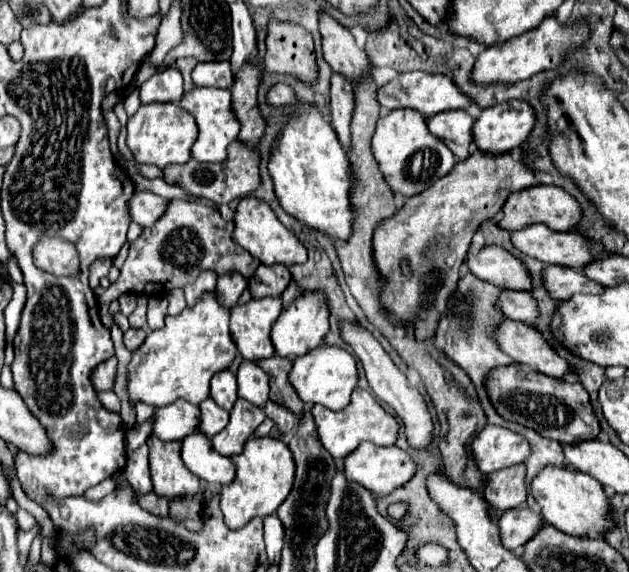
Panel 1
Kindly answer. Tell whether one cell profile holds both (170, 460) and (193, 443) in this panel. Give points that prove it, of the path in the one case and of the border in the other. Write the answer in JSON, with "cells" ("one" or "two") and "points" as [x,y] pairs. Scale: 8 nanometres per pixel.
{"cells":"two","points":[[181,441],[181,459],[184,461],[184,464],[190,469],[190,472],[193,472],[198,478],[200,478],[203,484]]}

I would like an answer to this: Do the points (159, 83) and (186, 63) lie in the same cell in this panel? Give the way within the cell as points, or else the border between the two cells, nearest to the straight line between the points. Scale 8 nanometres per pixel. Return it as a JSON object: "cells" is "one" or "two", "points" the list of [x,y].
{"cells":"two","points":[[168,67],[178,69],[182,73],[183,87],[185,88],[185,92]]}

